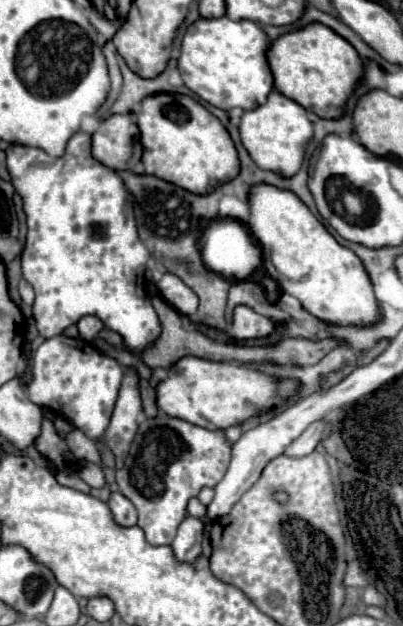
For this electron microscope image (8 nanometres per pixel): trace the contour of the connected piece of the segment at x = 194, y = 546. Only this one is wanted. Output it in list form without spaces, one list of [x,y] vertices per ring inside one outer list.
[[[187,517],[171,543],[173,555],[181,563],[195,563],[201,557],[203,545],[203,521],[199,517]]]

